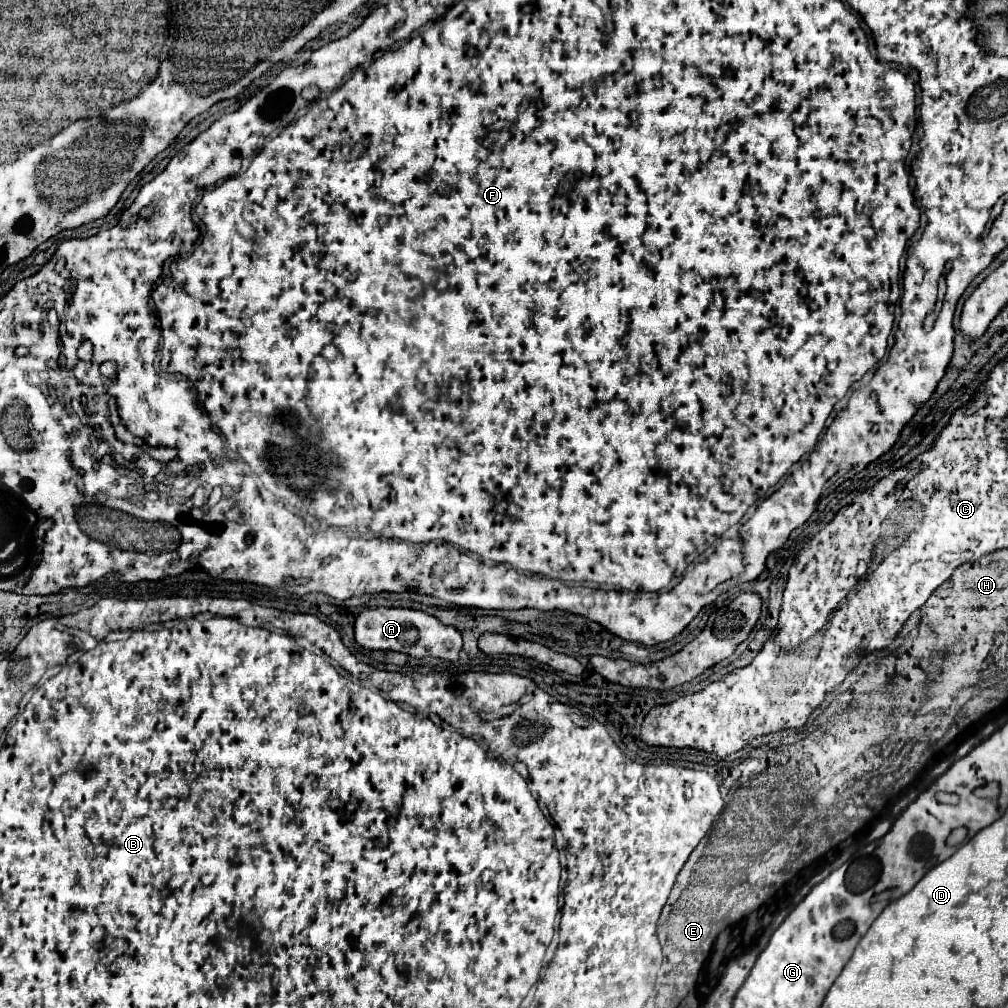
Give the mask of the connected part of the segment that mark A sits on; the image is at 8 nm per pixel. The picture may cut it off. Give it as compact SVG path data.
M367 607L355 619L355 639L361 647L367 649L401 651L411 657L439 657L445 661L455 661L461 651L461 633L453 625L445 625L437 617L417 609Z

